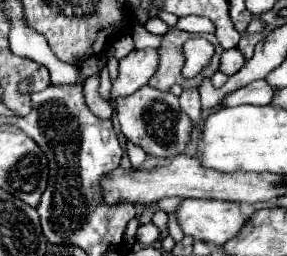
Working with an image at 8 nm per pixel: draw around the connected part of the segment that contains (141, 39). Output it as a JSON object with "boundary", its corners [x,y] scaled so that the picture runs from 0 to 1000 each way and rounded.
{"boundary":[[[477,90],[456,121],[456,145],[470,160],[470,191],[505,191],[505,184],[554,184],[561,160],[568,160],[568,137],[540,137],[540,129],[519,129],[512,113],[491,90]]]}

